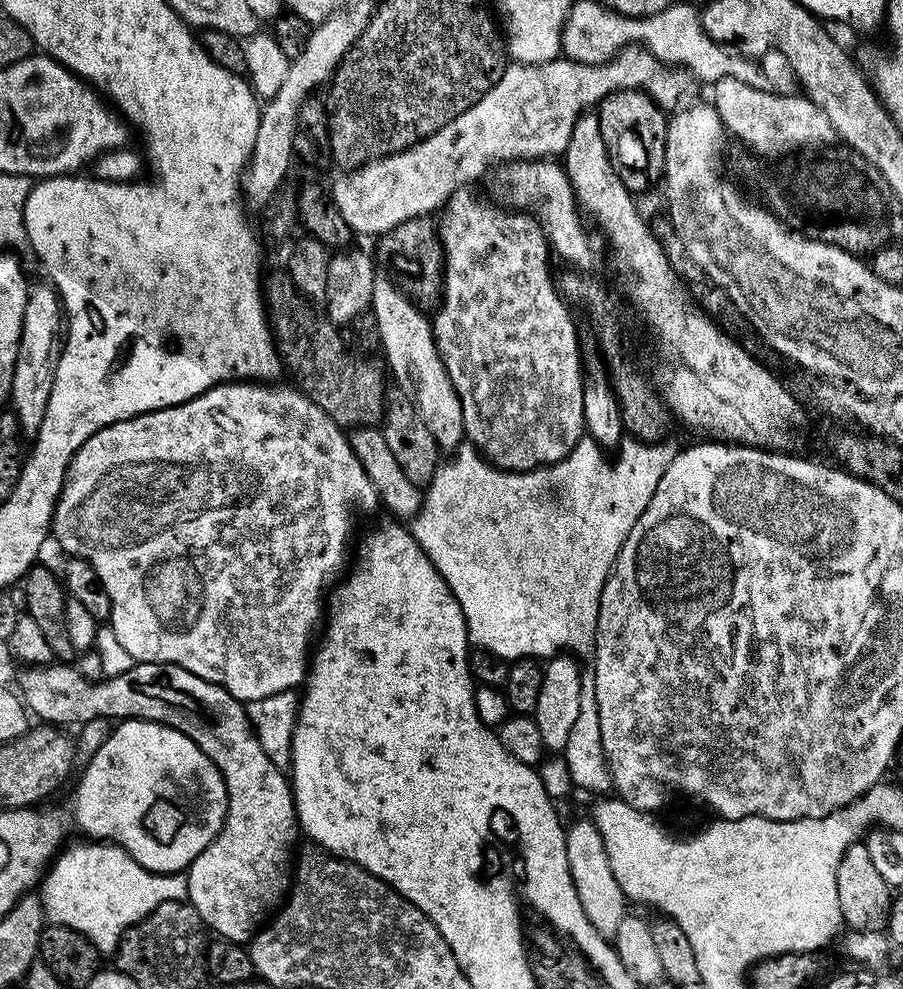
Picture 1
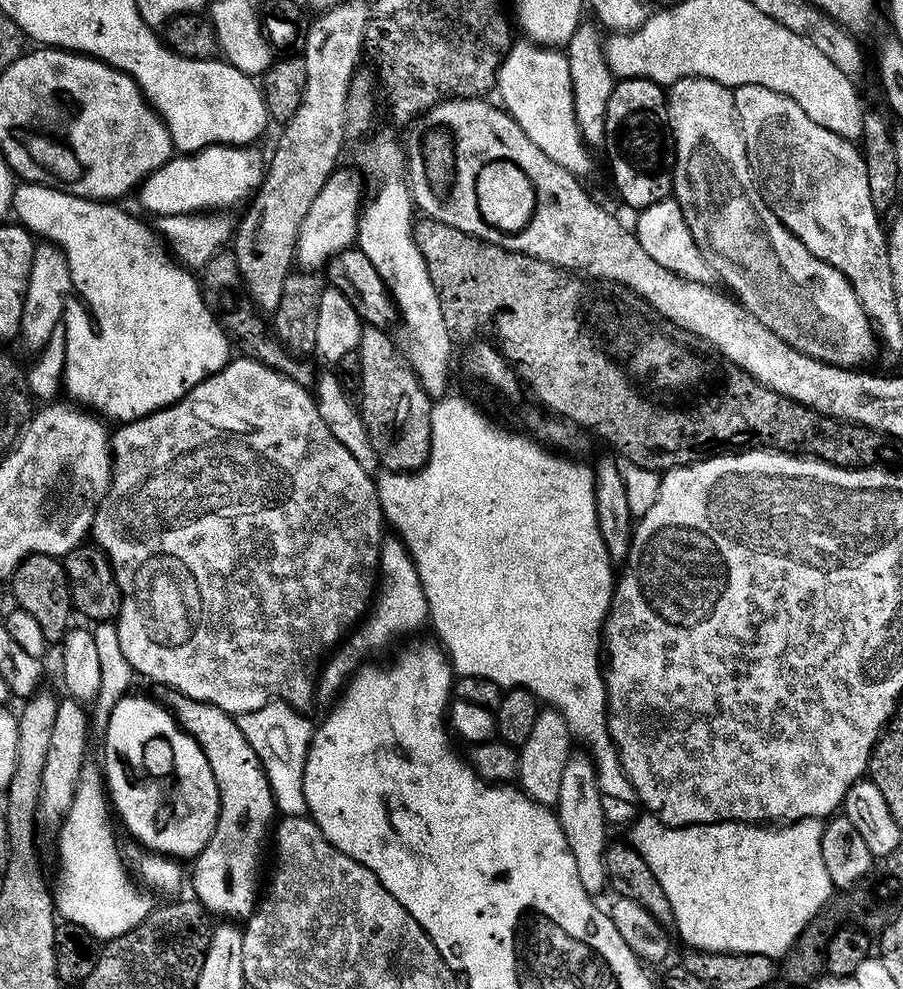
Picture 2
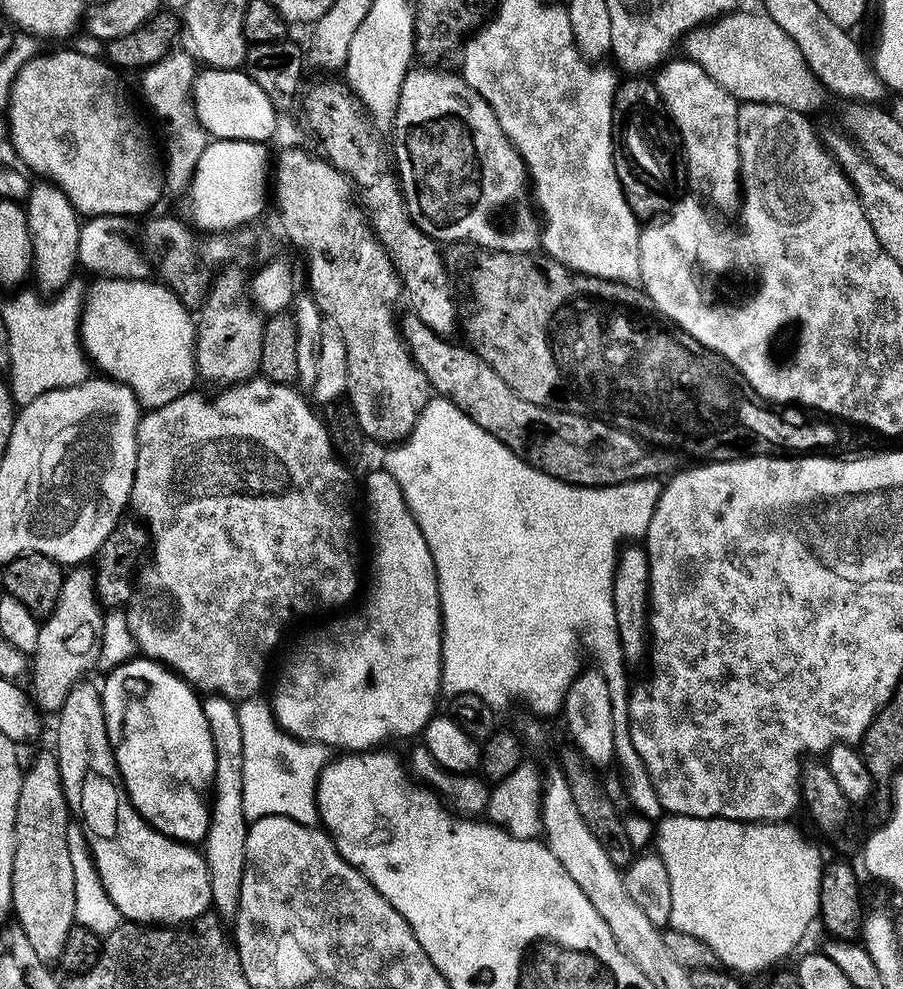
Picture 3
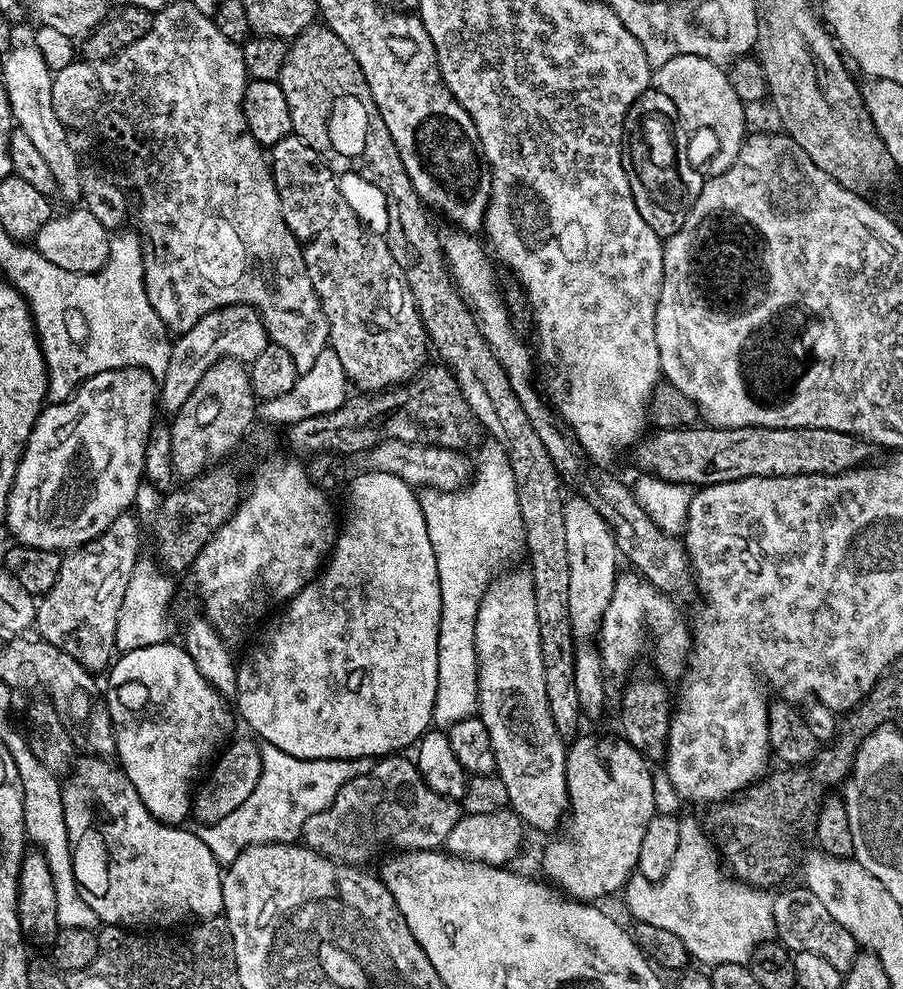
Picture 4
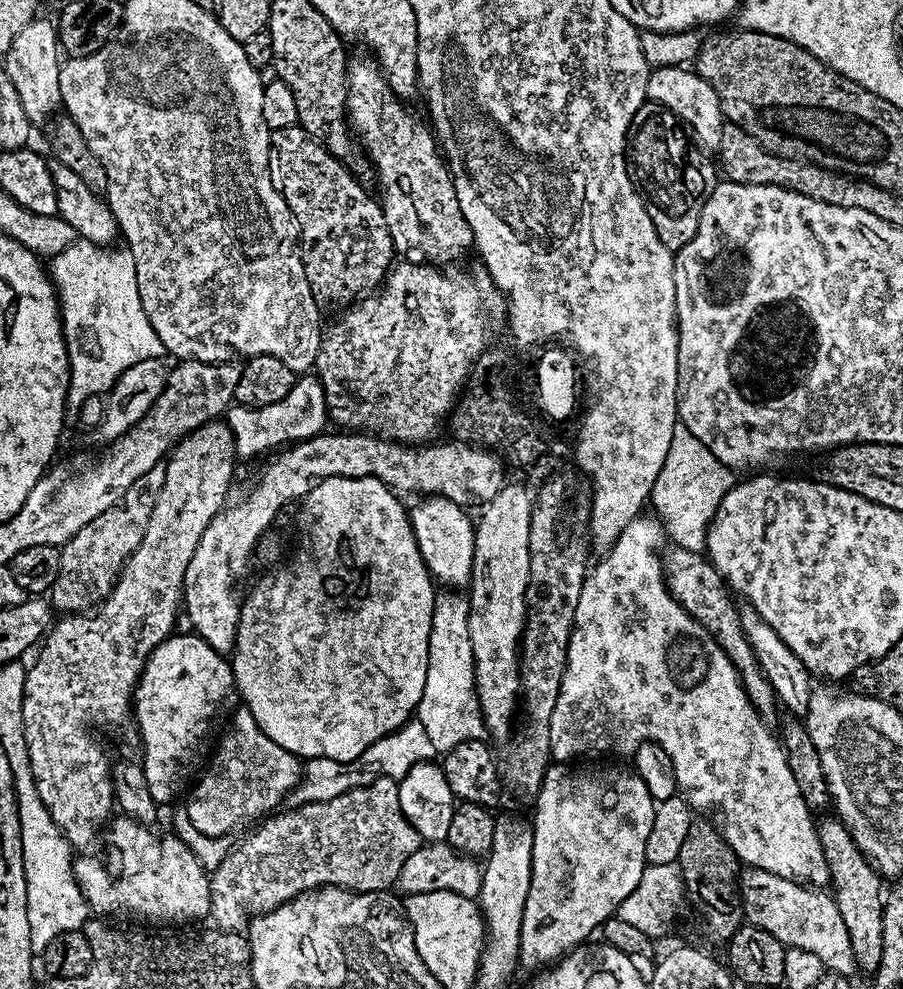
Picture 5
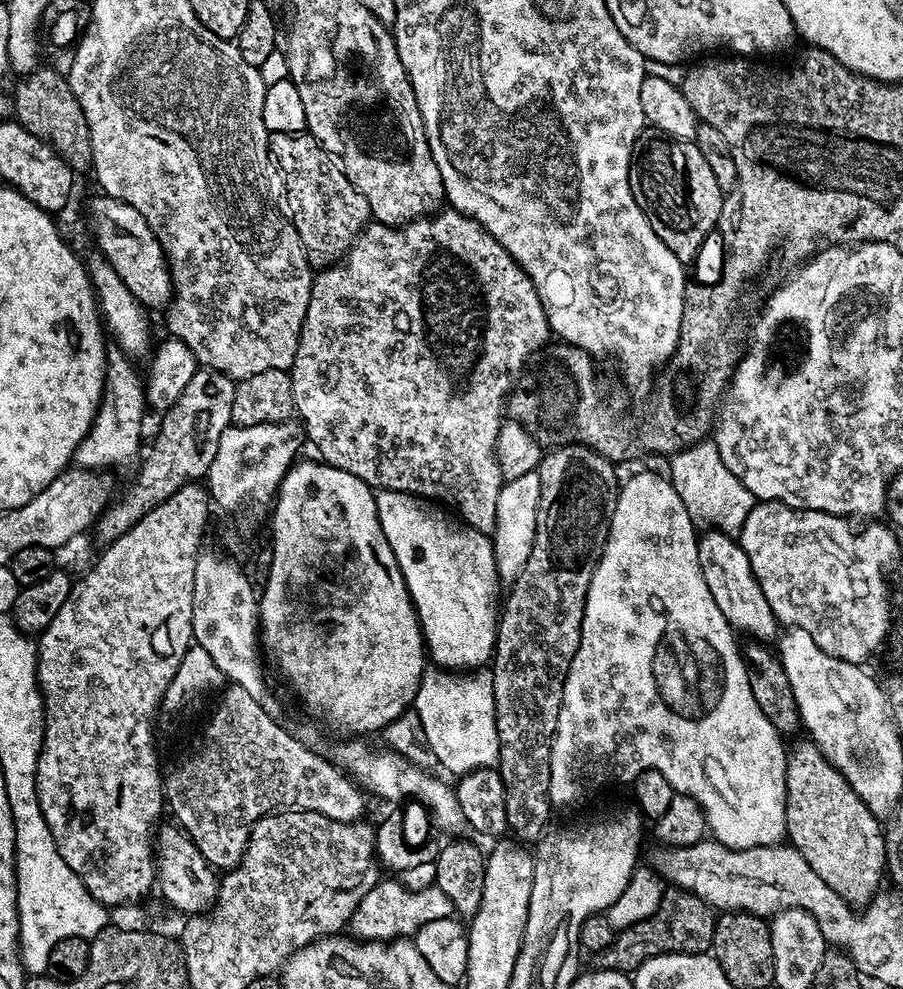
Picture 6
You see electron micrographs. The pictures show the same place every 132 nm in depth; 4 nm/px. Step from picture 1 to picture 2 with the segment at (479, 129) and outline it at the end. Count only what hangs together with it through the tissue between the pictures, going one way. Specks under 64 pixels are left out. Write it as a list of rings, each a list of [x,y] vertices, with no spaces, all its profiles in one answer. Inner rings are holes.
[[[343,170],[333,172],[326,186],[318,190],[318,198],[314,198],[310,211],[302,222],[302,230],[296,243],[295,263],[304,270],[323,269],[333,253],[341,252],[357,239],[358,217],[361,211],[359,178],[352,172]]]

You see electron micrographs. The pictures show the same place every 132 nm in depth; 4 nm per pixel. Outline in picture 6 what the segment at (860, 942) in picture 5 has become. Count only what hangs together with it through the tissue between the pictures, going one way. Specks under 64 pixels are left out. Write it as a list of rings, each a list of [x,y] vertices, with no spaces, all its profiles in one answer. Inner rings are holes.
[[[804,738],[801,744],[791,745],[786,766],[786,836],[791,847],[806,858],[810,870],[834,890],[847,904],[867,906],[881,891],[880,879],[886,876],[886,857],[884,855],[885,829],[881,821],[854,794],[850,782],[842,778],[838,769],[820,752],[820,747],[811,739]]]

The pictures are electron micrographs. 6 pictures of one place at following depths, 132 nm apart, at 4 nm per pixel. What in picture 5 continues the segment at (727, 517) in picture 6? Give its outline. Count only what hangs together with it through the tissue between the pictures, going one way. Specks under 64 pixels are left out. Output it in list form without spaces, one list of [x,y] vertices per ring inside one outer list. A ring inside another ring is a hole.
[[[677,423],[666,462],[654,482],[650,497],[651,507],[663,524],[673,545],[691,552],[703,553],[708,542],[708,527],[726,494],[734,483],[733,469],[723,464],[686,426]]]

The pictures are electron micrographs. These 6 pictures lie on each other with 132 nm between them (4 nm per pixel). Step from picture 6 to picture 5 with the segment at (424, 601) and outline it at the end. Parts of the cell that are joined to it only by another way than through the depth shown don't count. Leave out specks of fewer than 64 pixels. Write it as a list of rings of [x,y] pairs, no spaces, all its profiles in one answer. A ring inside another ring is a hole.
[[[424,496],[416,505],[411,505],[410,519],[414,538],[418,542],[418,550],[426,562],[428,571],[441,585],[467,585],[472,578],[474,562],[474,542],[476,529],[473,517],[468,517],[461,505],[450,502],[441,496]]]

